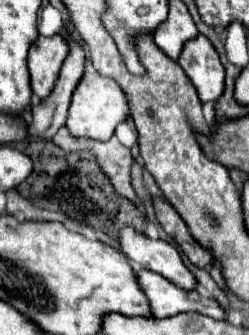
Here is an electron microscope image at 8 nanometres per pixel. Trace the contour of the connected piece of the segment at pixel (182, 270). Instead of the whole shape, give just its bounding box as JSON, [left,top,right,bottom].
[118,227,196,291]

